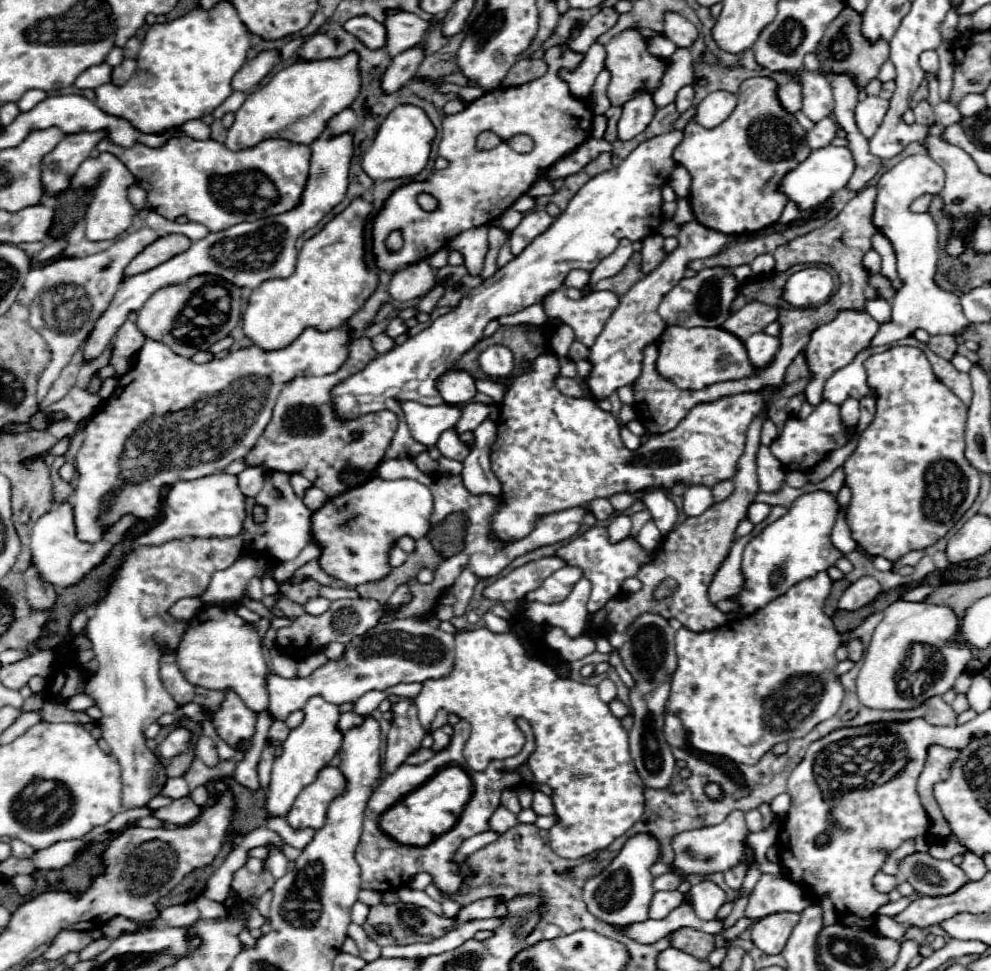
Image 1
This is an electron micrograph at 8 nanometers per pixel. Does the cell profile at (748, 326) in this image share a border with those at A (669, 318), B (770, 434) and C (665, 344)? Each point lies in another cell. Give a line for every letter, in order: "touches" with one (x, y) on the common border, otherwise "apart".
A: touches (727, 319)
B: apart
C: touches (733, 334)

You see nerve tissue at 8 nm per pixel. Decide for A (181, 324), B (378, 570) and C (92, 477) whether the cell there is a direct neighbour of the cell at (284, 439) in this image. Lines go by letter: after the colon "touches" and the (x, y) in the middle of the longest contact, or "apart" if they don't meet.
A: apart
B: touches (340, 494)
C: touches (287, 382)

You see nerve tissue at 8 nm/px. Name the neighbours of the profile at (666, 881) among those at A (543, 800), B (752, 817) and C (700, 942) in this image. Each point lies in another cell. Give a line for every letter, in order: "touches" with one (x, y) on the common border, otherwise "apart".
A: apart
B: touches (745, 822)
C: apart

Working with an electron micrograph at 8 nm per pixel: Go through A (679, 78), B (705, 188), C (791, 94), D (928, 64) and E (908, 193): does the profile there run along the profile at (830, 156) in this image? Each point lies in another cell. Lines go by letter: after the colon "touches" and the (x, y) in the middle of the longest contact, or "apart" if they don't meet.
A: apart
B: touches (785, 174)
C: apart
D: apart
E: apart

